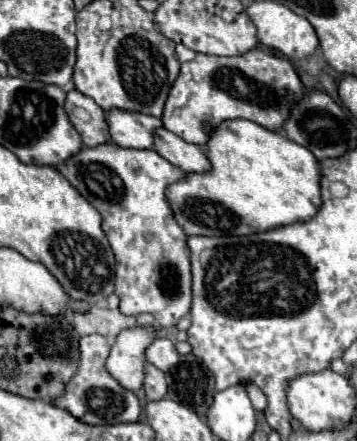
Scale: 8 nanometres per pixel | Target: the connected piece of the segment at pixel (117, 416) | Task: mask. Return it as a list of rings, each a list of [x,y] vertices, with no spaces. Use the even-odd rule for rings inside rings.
[[[84,335],[80,337],[80,365],[74,377],[66,383],[66,393],[50,399],[52,405],[66,409],[76,419],[88,425],[116,425],[116,423],[132,423],[138,421],[140,403],[138,397],[124,389],[104,367],[106,357],[110,355],[110,343],[102,335]]]

